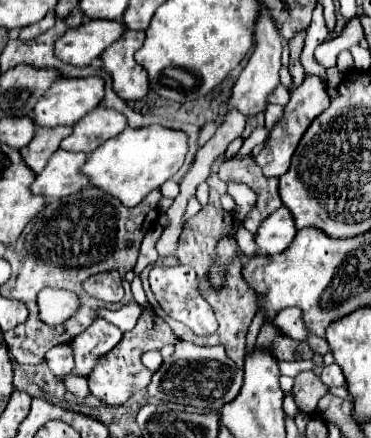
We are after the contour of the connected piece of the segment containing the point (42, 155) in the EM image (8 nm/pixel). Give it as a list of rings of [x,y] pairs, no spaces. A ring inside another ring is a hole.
[[[63,125],[63,127],[55,127],[55,129],[39,129],[39,131],[35,131],[33,141],[21,149],[21,155],[23,155],[25,163],[35,173],[41,173],[43,167],[47,165],[49,157],[53,155],[53,151],[59,147],[61,139],[71,135],[71,129],[73,127]]]

